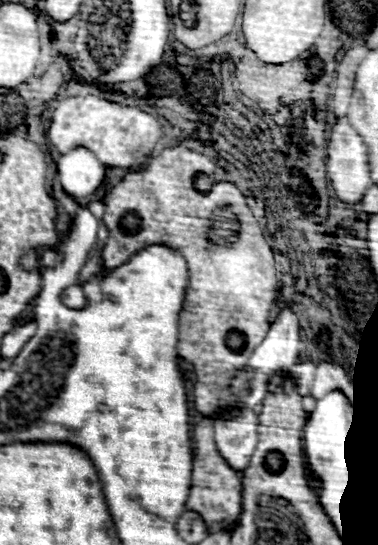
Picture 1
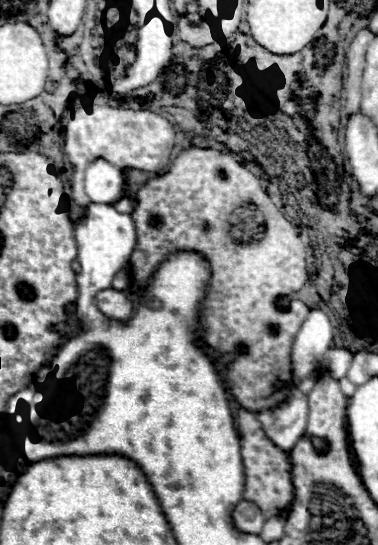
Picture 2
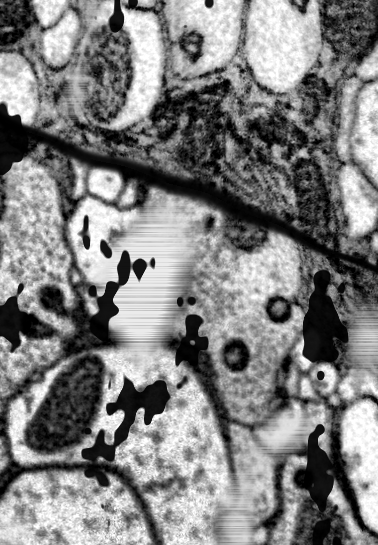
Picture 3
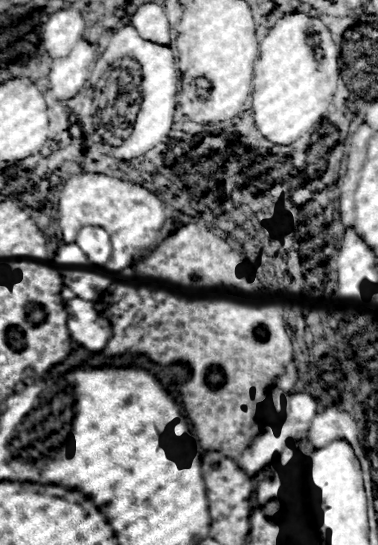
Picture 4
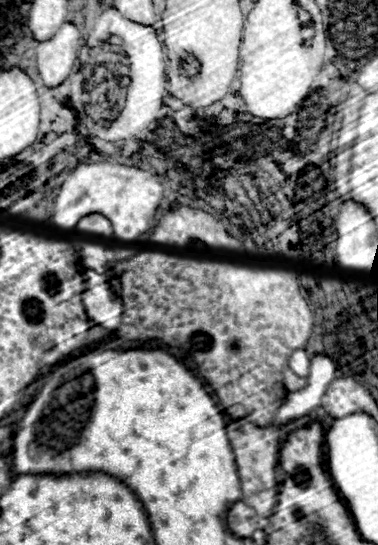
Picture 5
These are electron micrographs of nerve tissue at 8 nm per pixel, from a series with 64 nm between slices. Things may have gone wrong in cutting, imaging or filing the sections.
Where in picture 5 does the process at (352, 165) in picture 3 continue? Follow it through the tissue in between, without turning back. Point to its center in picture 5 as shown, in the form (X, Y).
(358, 239)

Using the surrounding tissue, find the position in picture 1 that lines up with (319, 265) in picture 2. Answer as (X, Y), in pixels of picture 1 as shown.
(288, 283)

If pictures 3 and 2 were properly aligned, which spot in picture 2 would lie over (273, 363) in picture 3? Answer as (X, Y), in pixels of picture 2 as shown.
(279, 356)

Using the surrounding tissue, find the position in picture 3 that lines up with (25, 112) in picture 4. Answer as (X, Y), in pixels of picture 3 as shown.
(14, 93)

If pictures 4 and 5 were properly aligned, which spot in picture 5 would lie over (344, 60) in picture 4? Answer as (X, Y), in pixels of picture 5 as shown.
(332, 20)

